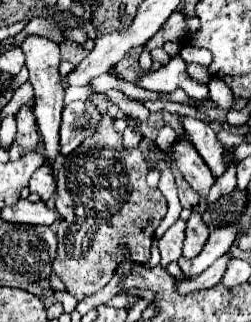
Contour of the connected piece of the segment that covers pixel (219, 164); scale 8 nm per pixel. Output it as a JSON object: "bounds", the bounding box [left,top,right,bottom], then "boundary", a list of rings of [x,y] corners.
{"bounds":[180,115,232,177],"boundary":[[[182,115],[180,117],[180,125],[184,127],[190,143],[196,147],[196,151],[200,153],[200,157],[206,161],[206,165],[210,167],[210,171],[220,177],[226,169],[226,161],[224,161],[224,153],[232,149],[228,147],[222,147],[218,141],[216,141],[216,133],[212,129],[210,123],[206,121],[200,121],[196,117],[186,117]]]}

